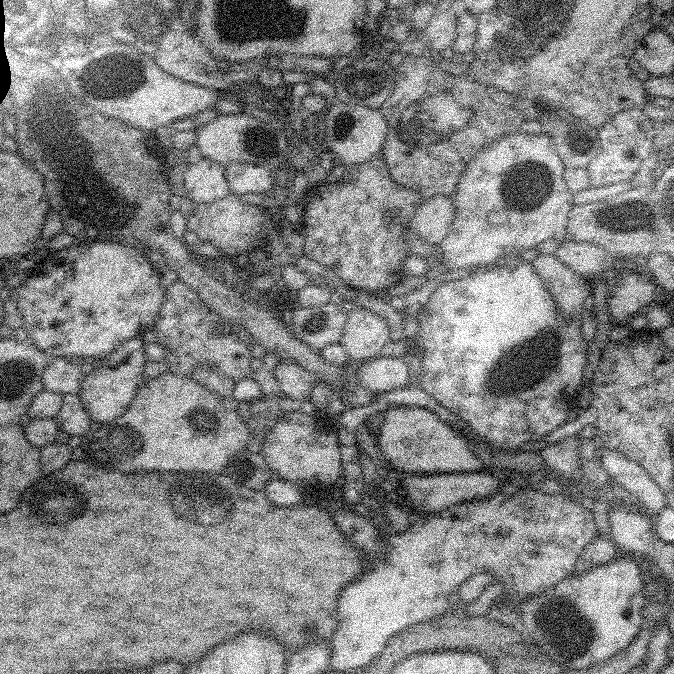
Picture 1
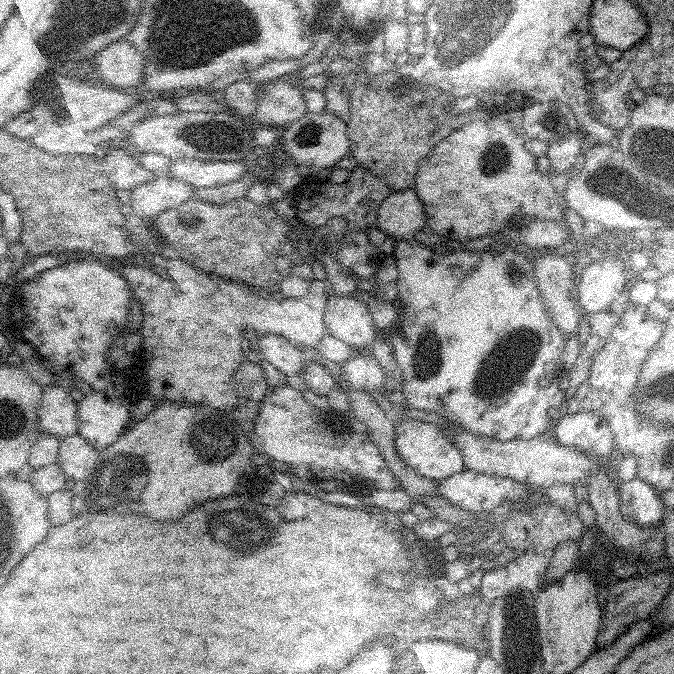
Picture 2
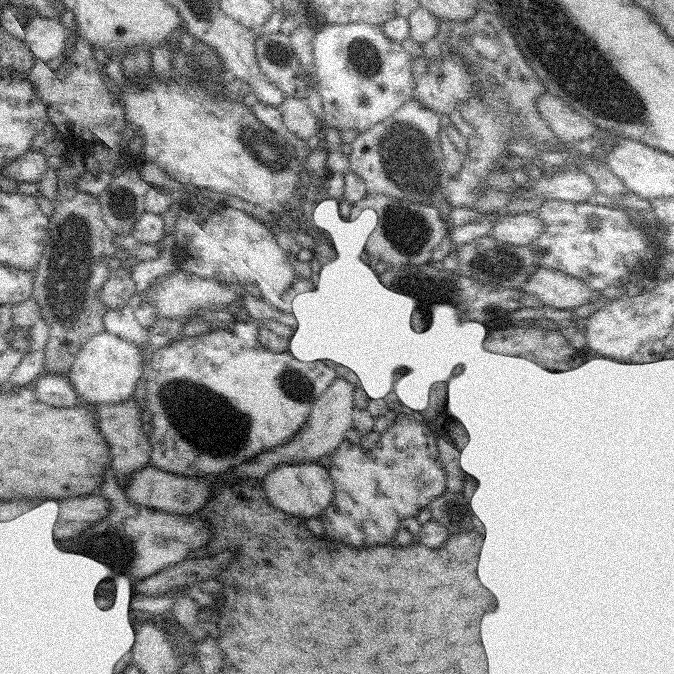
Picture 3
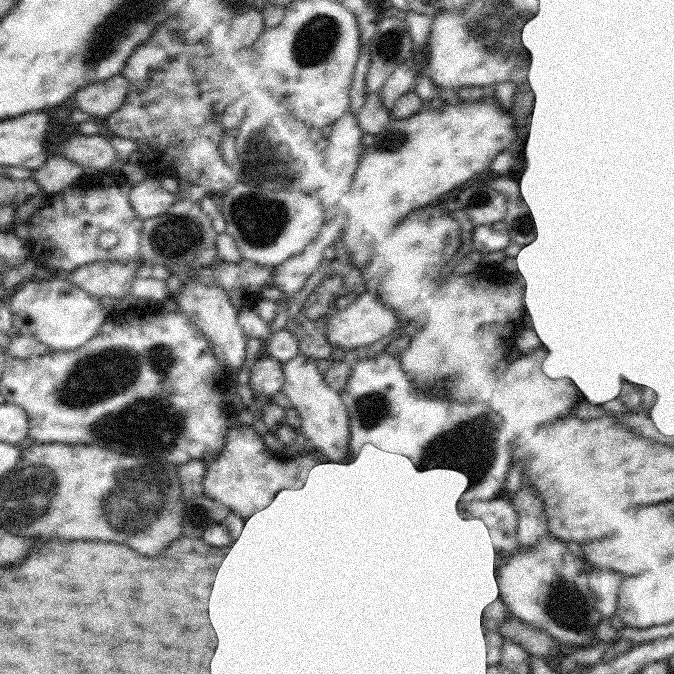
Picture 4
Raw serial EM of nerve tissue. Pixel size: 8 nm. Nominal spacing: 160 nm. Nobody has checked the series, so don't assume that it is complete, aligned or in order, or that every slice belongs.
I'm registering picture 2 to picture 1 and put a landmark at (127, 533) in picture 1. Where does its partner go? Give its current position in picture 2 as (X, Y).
(142, 562)

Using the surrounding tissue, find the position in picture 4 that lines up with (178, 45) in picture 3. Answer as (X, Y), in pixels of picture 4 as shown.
(499, 29)

